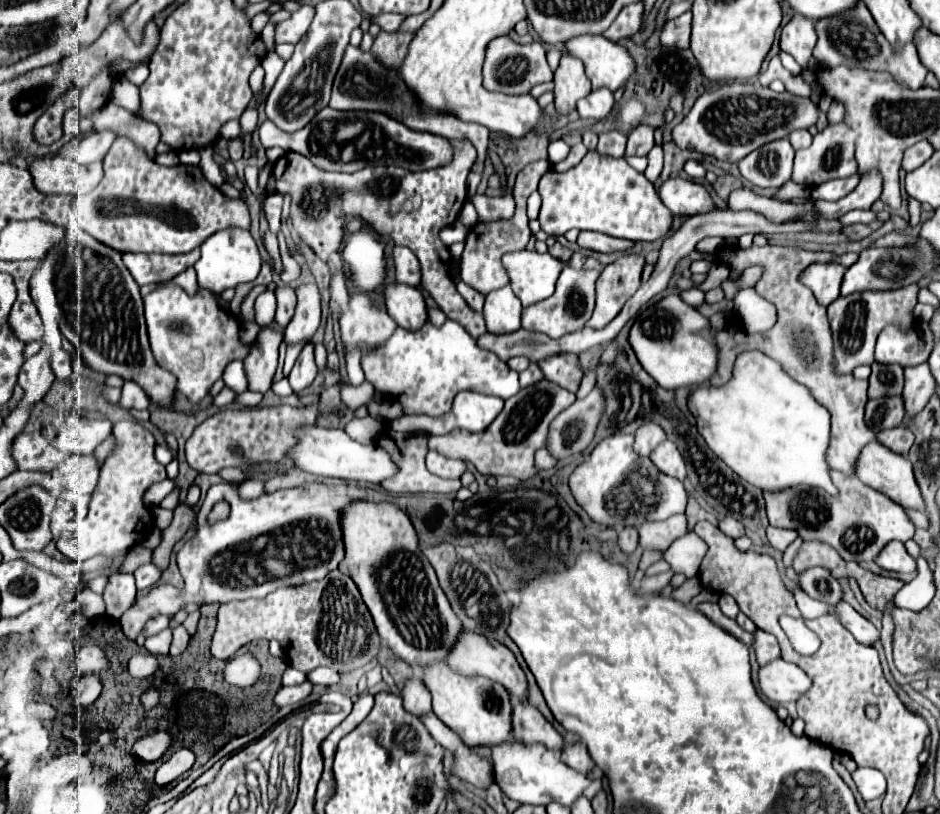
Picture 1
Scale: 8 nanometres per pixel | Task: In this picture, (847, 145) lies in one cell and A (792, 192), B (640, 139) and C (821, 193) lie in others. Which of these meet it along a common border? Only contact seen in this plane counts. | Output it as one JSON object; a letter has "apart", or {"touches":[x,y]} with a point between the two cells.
{"A":{"touches":[800,184]},"B":"apart","C":{"touches":[834,179]}}

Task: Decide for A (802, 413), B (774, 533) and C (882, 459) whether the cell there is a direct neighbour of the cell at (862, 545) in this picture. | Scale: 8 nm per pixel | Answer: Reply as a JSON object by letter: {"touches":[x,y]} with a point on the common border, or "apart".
{"A":{"touches":[812,486]},"B":{"touches":[785,528]},"C":{"touches":[881,493]}}

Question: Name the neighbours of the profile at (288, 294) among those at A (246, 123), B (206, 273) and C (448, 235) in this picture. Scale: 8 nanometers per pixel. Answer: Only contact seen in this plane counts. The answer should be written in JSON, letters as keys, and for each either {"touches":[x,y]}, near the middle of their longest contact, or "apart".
{"A":"apart","B":"apart","C":"apart"}

